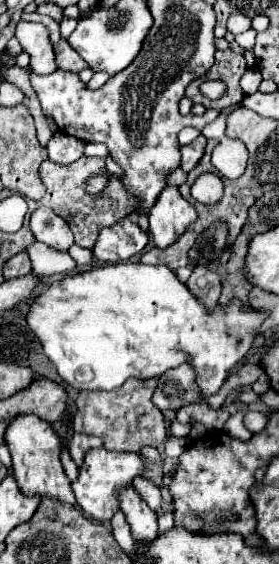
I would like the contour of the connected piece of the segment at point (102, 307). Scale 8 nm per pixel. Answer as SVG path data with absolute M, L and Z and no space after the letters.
M137 262L93 268L49 284L31 300L25 322L41 342L47 358L57 366L59 376L75 390L115 390L129 378L161 376L181 362L191 362L197 372L201 396L209 398L223 386L229 370L251 348L257 326L261 326L261 314L255 310L243 312L239 300L233 300L225 310L217 306L209 314L189 294L189 288L177 280L173 270Z

